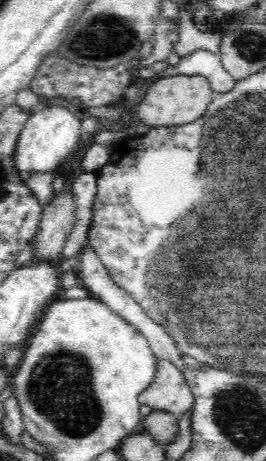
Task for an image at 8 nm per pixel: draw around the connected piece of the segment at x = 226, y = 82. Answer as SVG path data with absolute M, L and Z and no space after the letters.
M198 49L192 54L181 57L176 66L169 65L167 69L159 72L156 77L160 79L179 74L205 76L214 94L226 93L232 90L237 81L224 68L219 55L204 49Z

